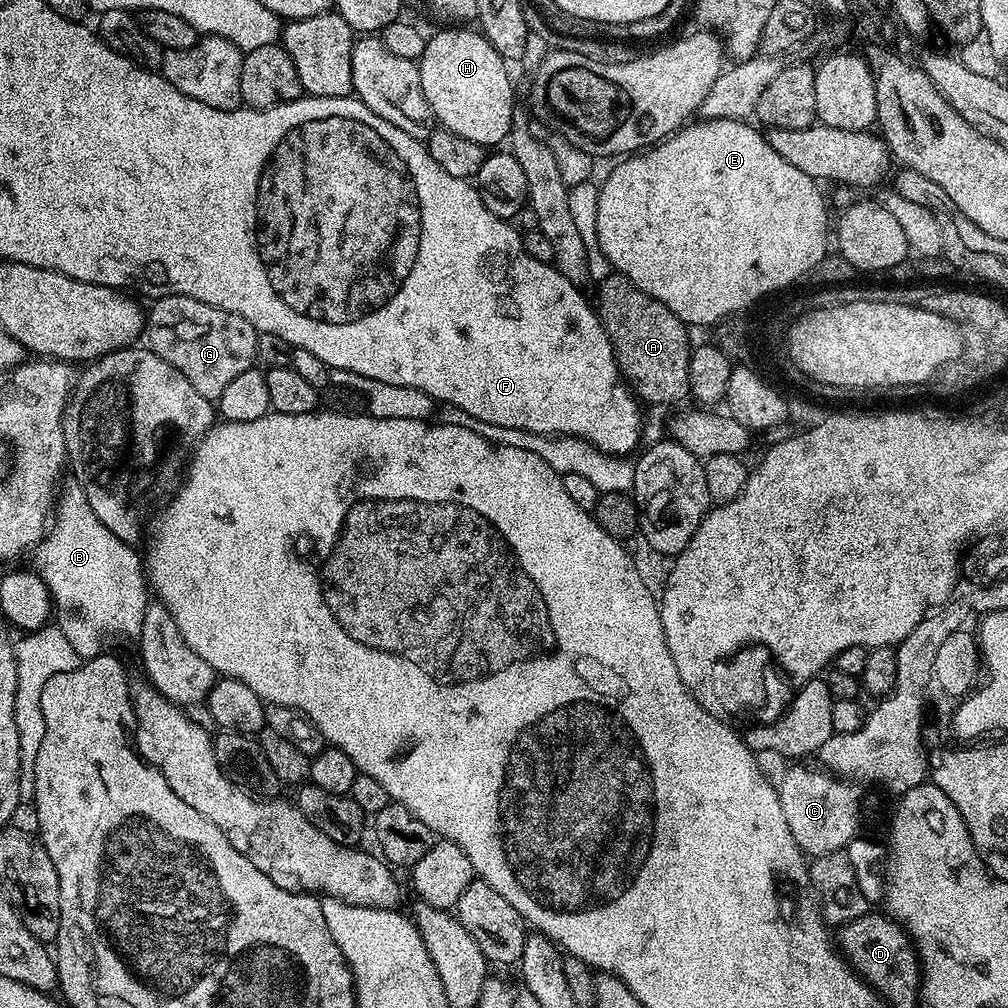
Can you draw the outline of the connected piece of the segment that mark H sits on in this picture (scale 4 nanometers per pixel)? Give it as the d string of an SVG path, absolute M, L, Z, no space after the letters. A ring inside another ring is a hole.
M448 26L445 32L427 37L418 61L422 90L443 127L470 138L470 142L491 146L499 140L507 141L512 131L512 80L508 77L509 65L483 32L468 28Z

